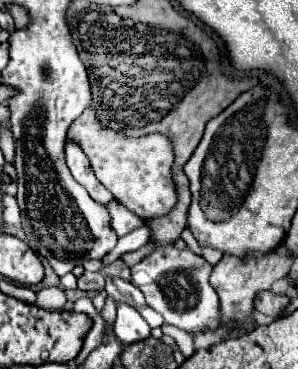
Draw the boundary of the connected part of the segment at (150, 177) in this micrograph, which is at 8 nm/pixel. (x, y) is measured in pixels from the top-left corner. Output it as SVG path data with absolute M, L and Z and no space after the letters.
M84 111L70 125L68 135L88 155L98 181L102 181L102 185L114 195L116 201L126 205L140 219L162 217L170 213L170 207L174 207L176 203L174 181L170 179L174 153L170 151L170 143L166 143L164 135L144 135L142 139L126 139L122 133L114 133L112 129L102 127L96 119L96 113L92 111Z

